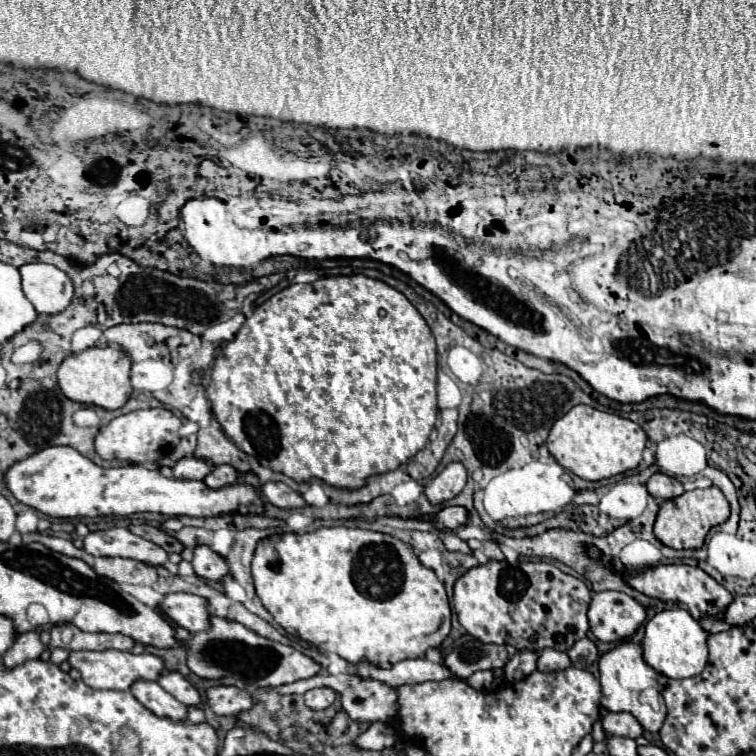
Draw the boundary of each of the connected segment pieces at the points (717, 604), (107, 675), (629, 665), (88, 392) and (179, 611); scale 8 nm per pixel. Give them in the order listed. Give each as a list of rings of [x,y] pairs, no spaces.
[[[656,565],[656,567],[650,567],[646,571],[640,571],[638,575],[632,573],[632,571],[622,571],[622,573],[624,573],[626,583],[630,587],[638,589],[640,593],[644,593],[648,597],[656,597],[660,601],[674,601],[674,603],[686,605],[690,615],[696,621],[704,619],[704,615],[714,617],[714,619],[724,619],[726,609],[734,601],[734,595],[726,587],[716,583],[700,567],[690,567],[690,565]]]
[[[106,649],[106,651],[72,651],[68,663],[80,671],[82,681],[92,687],[92,689],[114,689],[114,691],[128,691],[136,681],[158,681],[160,675],[166,671],[164,659],[142,653],[142,655],[132,655],[130,651],[116,651],[116,649]]]
[[[620,643],[616,649],[602,655],[598,665],[600,665],[602,695],[618,695],[618,697],[602,697],[602,707],[606,711],[630,711],[646,731],[660,731],[666,719],[666,705],[662,703],[660,707],[658,673],[644,663],[642,647],[636,643]]]
[[[90,347],[62,361],[58,369],[58,385],[62,393],[76,403],[96,405],[96,407],[114,411],[114,409],[120,409],[130,399],[130,393],[132,393],[130,365],[132,365],[132,359],[122,351],[116,351],[110,347]]]
[[[168,593],[160,603],[160,611],[172,623],[172,627],[184,627],[190,633],[206,631],[206,627],[210,627],[206,601],[198,595]]]

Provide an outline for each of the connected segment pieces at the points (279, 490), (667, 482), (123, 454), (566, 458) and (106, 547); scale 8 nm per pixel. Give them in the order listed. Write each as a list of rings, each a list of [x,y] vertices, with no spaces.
[[[266,483],[262,487],[266,501],[278,509],[300,509],[306,507],[302,495],[294,493],[286,483]]]
[[[656,473],[648,479],[646,483],[646,489],[650,491],[650,495],[654,499],[662,499],[662,501],[668,501],[668,499],[674,499],[674,497],[680,497],[684,493],[684,487],[678,479],[674,477],[668,477],[664,473]]]
[[[140,409],[126,415],[112,419],[106,427],[102,427],[96,435],[96,453],[102,459],[116,459],[116,461],[132,461],[132,463],[146,463],[158,459],[162,453],[172,449],[178,439],[178,429],[182,421],[168,409]]]
[[[588,405],[572,407],[562,419],[558,419],[548,435],[548,451],[570,473],[586,481],[602,481],[630,469],[636,469],[642,461],[646,447],[646,433],[640,425],[614,413],[604,413]]]
[[[128,528],[94,531],[84,537],[84,549],[94,557],[124,557],[158,567],[168,561],[168,553],[156,543],[134,535]]]

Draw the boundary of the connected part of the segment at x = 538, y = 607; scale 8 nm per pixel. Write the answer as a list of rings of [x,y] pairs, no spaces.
[[[488,561],[466,571],[454,585],[454,609],[458,613],[460,625],[482,643],[512,645],[518,651],[544,651],[548,647],[556,651],[568,651],[576,641],[588,635],[588,605],[590,589],[584,581],[562,573],[556,565],[550,563],[518,563],[508,565],[506,561]]]

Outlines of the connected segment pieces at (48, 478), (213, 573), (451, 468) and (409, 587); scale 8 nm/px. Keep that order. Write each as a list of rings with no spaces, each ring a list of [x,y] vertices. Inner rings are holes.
[[[48,447],[18,463],[4,473],[6,487],[12,495],[48,515],[58,519],[72,517],[126,517],[132,513],[152,511],[166,517],[190,515],[190,517],[216,517],[222,513],[236,511],[238,505],[260,507],[262,501],[256,495],[256,487],[248,483],[230,485],[224,489],[210,489],[204,481],[180,481],[166,479],[160,471],[150,471],[144,465],[126,465],[114,469],[102,469],[72,447]]]
[[[200,545],[194,551],[192,567],[198,577],[208,579],[208,581],[224,581],[230,575],[226,559],[222,559],[218,553],[214,553],[210,547]]]
[[[450,463],[442,473],[438,473],[428,485],[426,485],[426,497],[432,505],[440,505],[444,501],[454,499],[468,481],[468,473],[462,463]]]
[[[322,527],[318,531],[304,533],[304,535],[294,535],[294,533],[272,535],[268,539],[262,539],[262,543],[258,543],[258,547],[256,547],[256,553],[252,559],[252,577],[254,577],[254,585],[256,585],[256,595],[260,597],[262,605],[274,617],[274,621],[286,629],[286,633],[298,635],[300,639],[312,643],[318,651],[336,653],[342,659],[346,659],[348,663],[366,661],[374,667],[392,667],[394,663],[404,661],[404,659],[418,659],[418,657],[424,657],[428,649],[440,647],[452,629],[452,625],[450,625],[452,611],[450,611],[450,603],[448,603],[444,585],[440,583],[440,579],[436,577],[436,573],[432,569],[426,569],[420,563],[418,555],[414,551],[410,551],[408,543],[404,543],[392,535],[366,531],[366,529],[348,529],[348,527]]]

